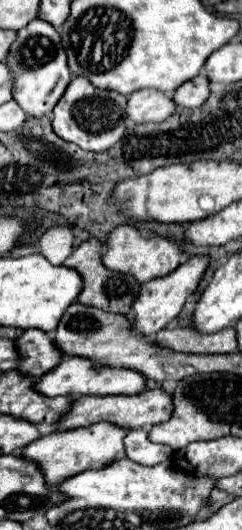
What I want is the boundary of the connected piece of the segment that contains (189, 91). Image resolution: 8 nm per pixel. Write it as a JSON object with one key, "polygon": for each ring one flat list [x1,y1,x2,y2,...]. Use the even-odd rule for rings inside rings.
{"polygon":[[202,72,194,80,190,80,190,84,182,84,182,88,178,88,178,92,174,94,174,102,184,108,198,108,208,100,208,96,210,96,210,80]]}

